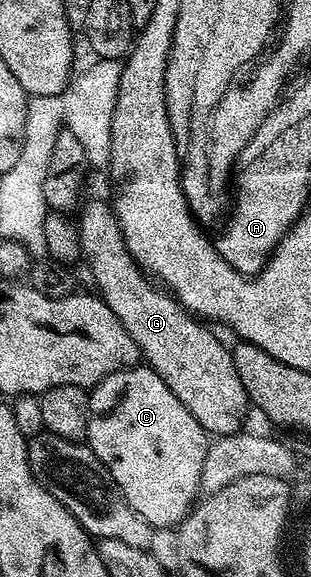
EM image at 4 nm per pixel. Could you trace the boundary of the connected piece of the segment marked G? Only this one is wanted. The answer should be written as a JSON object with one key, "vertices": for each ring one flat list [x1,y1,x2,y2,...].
{"vertices":[[89,202,80,207,81,218,77,222,77,231,81,237,81,256,84,265,89,265,89,274,93,277,96,293,119,316,119,324,127,328,131,340,135,340,137,353,143,359,144,365,153,370,175,392,175,400,199,420,199,424,210,436,222,434,235,434,242,429,245,417,251,411,251,403,247,392,243,388,243,380,239,380,239,372,235,372,235,360,232,349,224,346,206,325,202,319,192,315,168,289,162,288,140,264,131,256,131,252,125,247,123,230,119,228,117,211,112,205,105,202]]}

